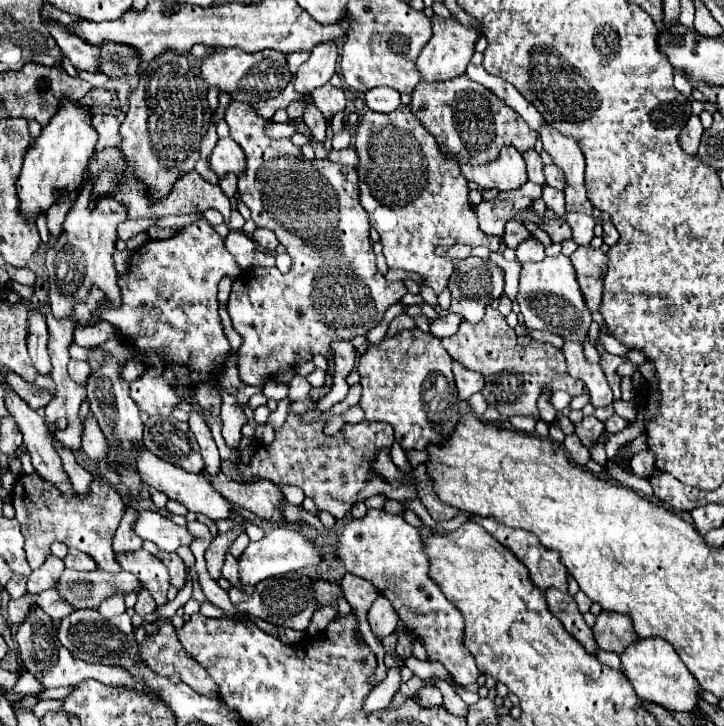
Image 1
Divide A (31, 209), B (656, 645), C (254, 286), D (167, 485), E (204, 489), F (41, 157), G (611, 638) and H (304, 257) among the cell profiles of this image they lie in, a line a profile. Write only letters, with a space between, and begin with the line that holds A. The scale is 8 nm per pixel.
A F
B
C H
D E
G

